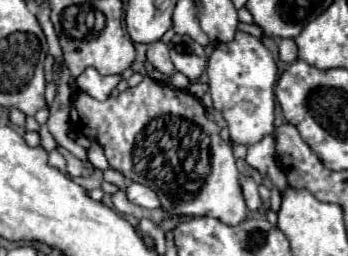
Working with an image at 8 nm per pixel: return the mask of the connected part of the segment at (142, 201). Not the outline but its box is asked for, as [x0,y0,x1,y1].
[125,182,159,210]

